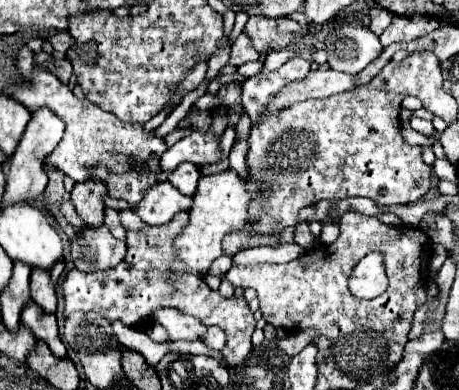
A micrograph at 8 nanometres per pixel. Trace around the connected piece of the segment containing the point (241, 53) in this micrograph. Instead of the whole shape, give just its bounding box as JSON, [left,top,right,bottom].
[229,34,259,66]

